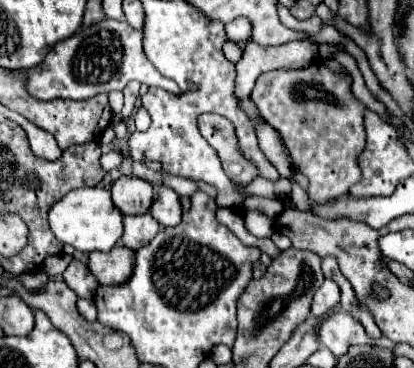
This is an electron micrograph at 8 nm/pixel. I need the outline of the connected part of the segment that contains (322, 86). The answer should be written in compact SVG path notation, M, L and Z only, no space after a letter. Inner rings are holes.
M309 64L299 70L271 70L257 78L255 88L251 92L251 102L259 108L261 116L267 124L271 124L283 138L289 156L293 160L293 168L309 178L307 194L325 202L329 198L337 198L347 194L349 188L361 180L359 170L359 154L365 148L365 128L363 128L363 112L365 104L361 104L351 92L351 76L341 70L335 72L323 64ZM303 82L311 84L319 90L317 100L295 96L295 86Z

